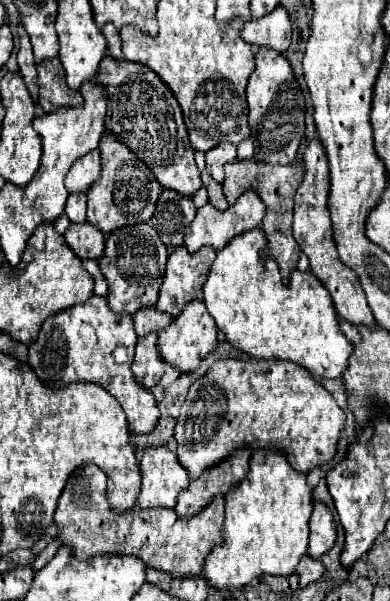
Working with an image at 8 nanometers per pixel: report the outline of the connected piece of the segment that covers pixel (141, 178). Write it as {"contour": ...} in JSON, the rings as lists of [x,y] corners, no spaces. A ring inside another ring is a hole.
{"contour":[[[105,130],[99,142],[101,150],[101,178],[87,190],[87,218],[101,232],[113,232],[123,226],[133,226],[137,222],[147,222],[153,212],[157,198],[161,194],[161,184],[149,172],[149,166],[133,154],[111,130]]]}

